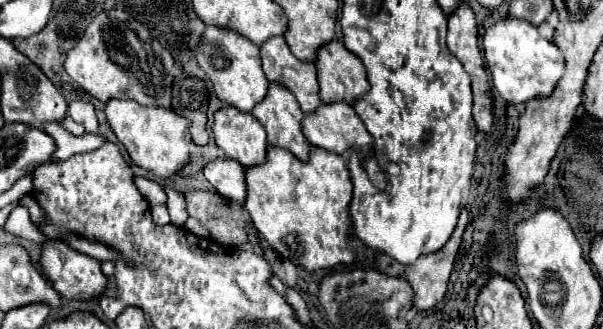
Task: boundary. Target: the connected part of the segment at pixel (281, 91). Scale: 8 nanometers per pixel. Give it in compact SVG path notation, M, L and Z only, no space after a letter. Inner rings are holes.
M272 83L264 101L252 109L252 115L264 125L270 145L288 149L294 157L308 161L312 145L302 135L304 113L288 89Z

